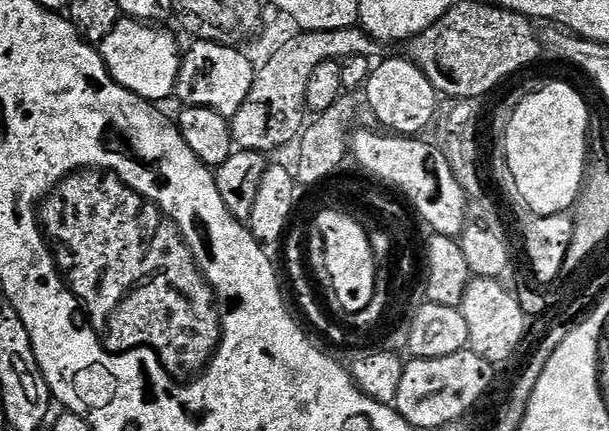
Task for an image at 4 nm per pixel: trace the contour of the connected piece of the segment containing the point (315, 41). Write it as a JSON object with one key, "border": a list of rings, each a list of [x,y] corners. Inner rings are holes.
{"border":[[[359,25],[337,30],[306,30],[296,32],[289,42],[284,42],[264,63],[259,63],[254,76],[254,88],[246,96],[246,104],[230,120],[232,141],[241,150],[253,150],[267,155],[268,150],[291,147],[299,139],[305,125],[306,87],[310,84],[310,72],[318,64],[340,62],[354,56],[375,59],[382,50],[381,43],[369,36]]]}

